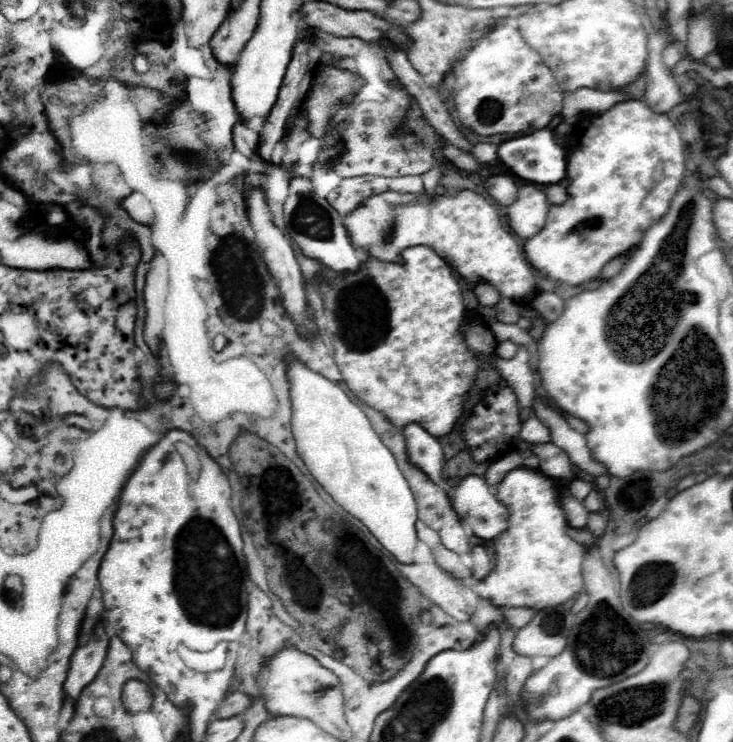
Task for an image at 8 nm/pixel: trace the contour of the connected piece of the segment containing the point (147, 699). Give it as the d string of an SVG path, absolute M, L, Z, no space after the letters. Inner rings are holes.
M129 680L123 686L123 694L121 694L123 706L127 708L127 712L141 712L141 710L149 710L153 696L151 690L145 682L141 680Z

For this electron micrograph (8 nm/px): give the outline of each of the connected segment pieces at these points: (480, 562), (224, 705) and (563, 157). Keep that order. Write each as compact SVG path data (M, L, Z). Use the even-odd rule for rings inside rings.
M475 546L471 556L473 556L473 574L475 574L475 578L485 578L491 572L491 560L489 560L485 548Z
M233 692L233 694L229 694L229 696L221 702L221 706L215 710L215 718L231 718L231 716L237 716L237 714L241 714L249 704L251 704L251 700L249 700L247 694L243 694L243 692Z
M553 126L501 142L497 148L497 160L517 178L533 182L533 184L541 184L541 186L559 184L567 174L567 152L563 146L555 142Z

